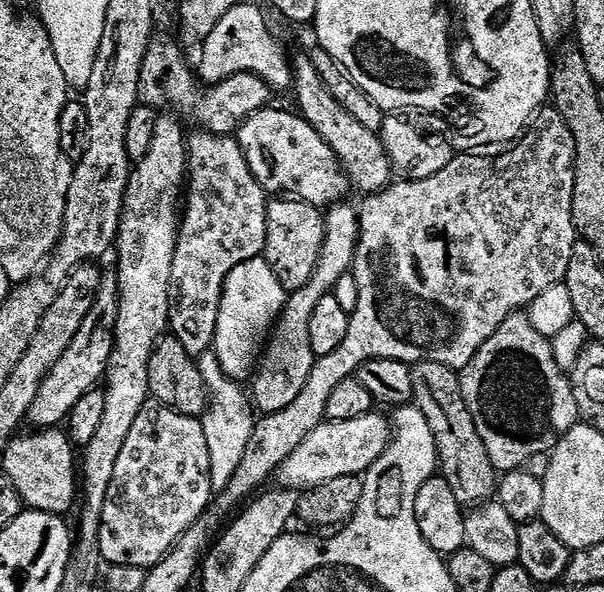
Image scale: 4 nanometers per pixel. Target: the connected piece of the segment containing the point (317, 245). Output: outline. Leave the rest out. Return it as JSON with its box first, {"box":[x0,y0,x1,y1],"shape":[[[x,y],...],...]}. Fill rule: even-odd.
{"box":[263,200,325,292],"shape":[[[271,200],[267,204],[267,239],[263,254],[273,268],[281,288],[289,292],[305,288],[313,268],[317,268],[317,256],[321,256],[321,244],[325,240],[324,211],[317,206],[298,200]]]}

